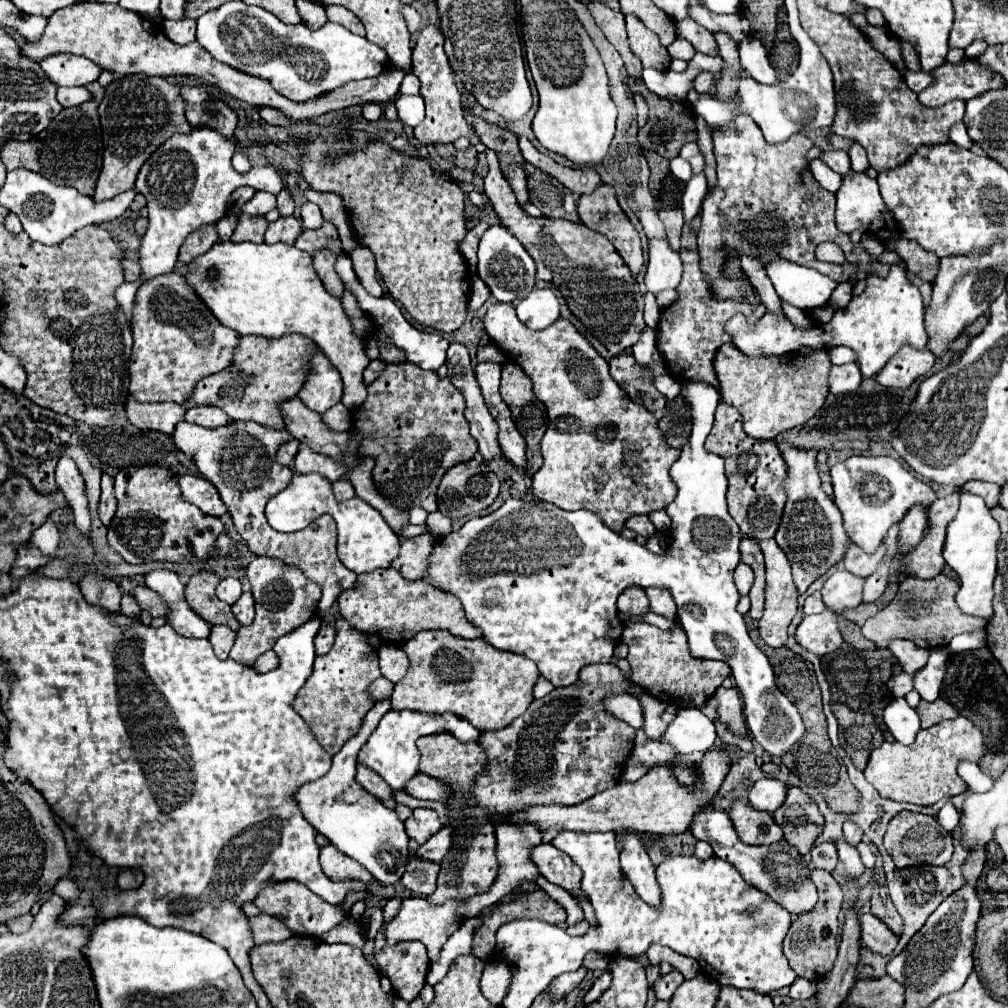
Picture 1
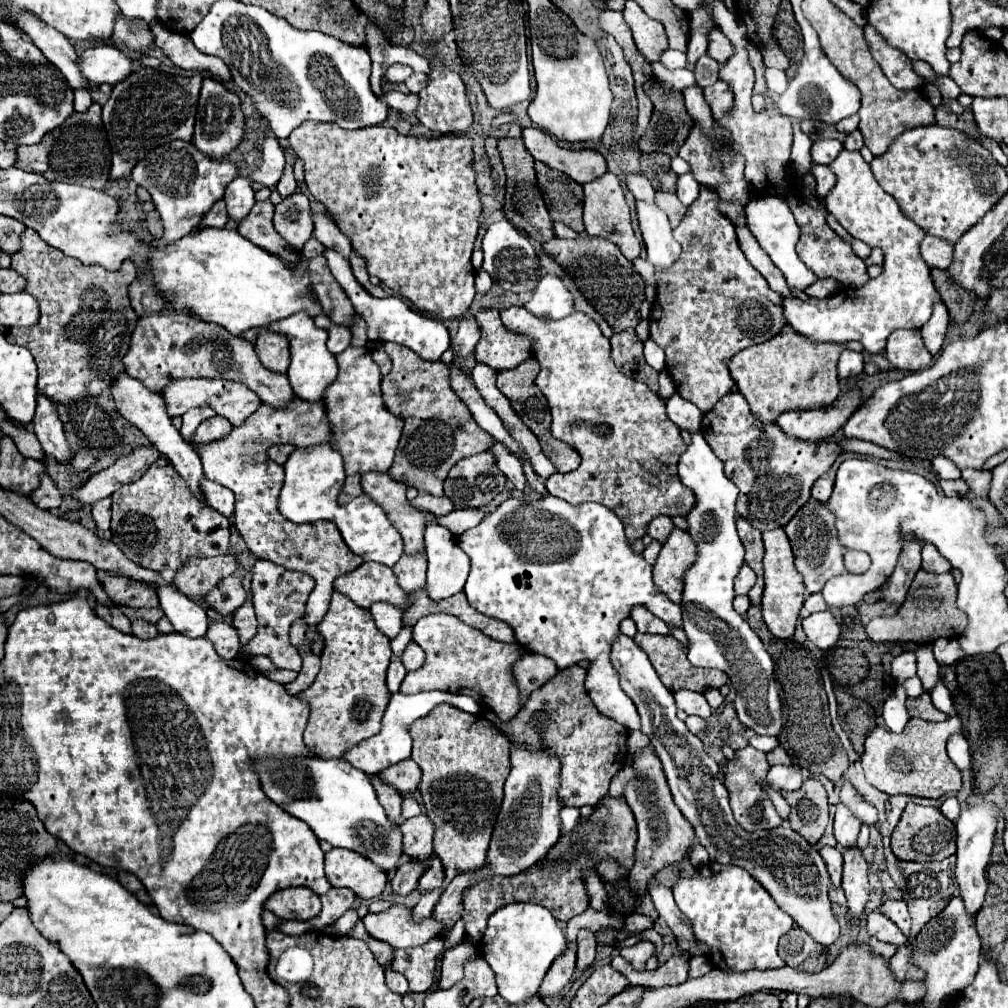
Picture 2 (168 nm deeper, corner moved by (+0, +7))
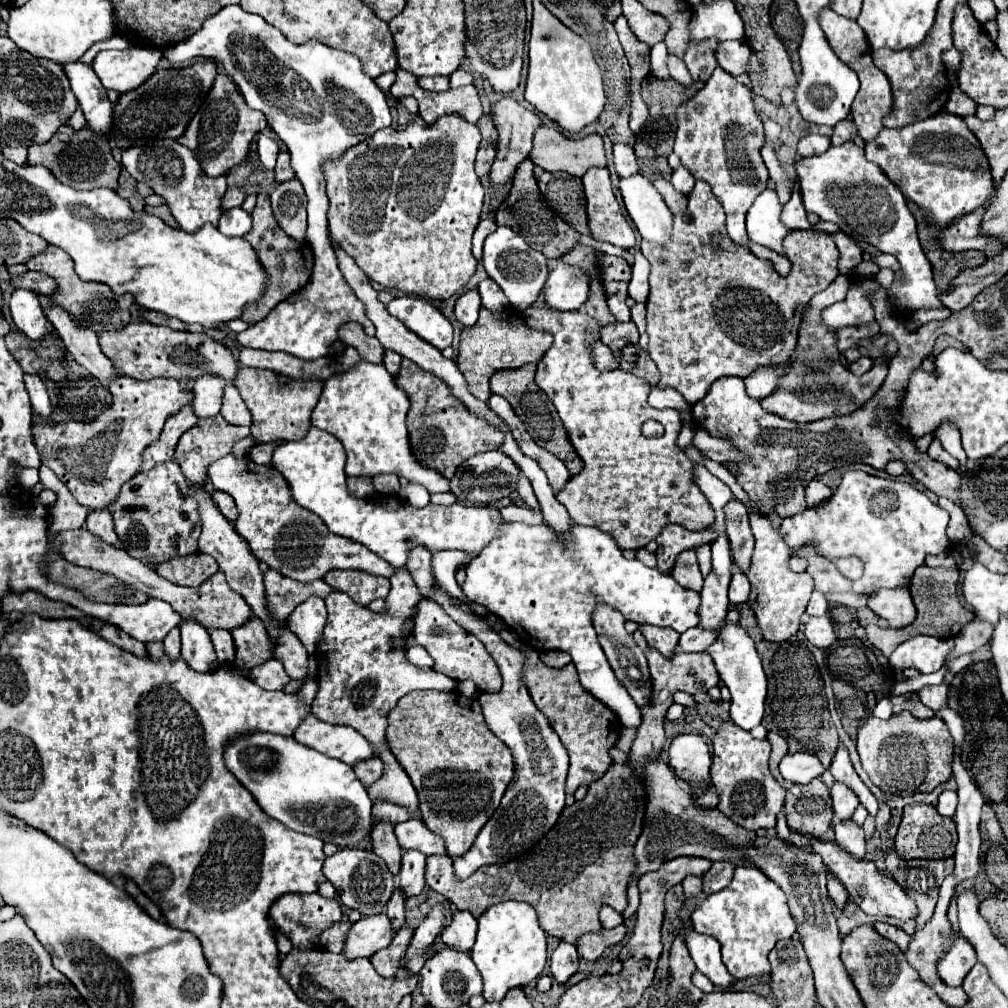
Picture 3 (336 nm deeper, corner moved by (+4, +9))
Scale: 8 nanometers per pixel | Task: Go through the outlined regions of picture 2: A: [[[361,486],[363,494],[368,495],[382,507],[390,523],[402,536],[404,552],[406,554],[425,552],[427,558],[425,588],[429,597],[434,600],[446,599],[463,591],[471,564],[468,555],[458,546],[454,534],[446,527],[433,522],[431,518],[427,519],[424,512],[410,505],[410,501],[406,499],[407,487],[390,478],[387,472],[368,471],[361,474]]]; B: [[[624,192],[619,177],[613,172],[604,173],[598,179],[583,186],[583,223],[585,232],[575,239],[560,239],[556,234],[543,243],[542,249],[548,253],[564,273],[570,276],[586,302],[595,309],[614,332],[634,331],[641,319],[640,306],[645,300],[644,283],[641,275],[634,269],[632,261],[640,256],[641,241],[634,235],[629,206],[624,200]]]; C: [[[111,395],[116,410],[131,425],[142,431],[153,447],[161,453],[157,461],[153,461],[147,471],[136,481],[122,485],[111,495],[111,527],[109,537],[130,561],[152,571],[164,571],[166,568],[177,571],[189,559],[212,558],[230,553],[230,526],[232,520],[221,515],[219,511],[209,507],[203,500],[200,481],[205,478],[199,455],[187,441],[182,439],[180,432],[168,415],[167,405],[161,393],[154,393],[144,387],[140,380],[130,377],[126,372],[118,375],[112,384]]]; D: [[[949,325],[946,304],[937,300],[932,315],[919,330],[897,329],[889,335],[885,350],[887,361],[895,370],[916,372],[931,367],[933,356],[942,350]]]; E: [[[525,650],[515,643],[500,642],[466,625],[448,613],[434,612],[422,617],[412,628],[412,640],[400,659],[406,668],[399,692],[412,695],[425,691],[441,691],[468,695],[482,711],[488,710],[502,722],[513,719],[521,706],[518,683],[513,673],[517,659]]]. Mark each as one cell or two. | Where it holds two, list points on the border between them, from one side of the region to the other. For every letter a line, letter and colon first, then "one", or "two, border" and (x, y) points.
A: two, border (426, 518), (423, 535), (425, 551)
B: two, border (584, 233), (591, 236), (608, 238), (631, 262)
C: two, border (161, 456), (164, 455), (168, 459), (188, 488), (202, 498)
D: two, border (919, 329), (925, 348), (932, 356)
E: two, border (411, 641), (413, 640), (423, 651), (424, 659), (417, 668), (407, 672)

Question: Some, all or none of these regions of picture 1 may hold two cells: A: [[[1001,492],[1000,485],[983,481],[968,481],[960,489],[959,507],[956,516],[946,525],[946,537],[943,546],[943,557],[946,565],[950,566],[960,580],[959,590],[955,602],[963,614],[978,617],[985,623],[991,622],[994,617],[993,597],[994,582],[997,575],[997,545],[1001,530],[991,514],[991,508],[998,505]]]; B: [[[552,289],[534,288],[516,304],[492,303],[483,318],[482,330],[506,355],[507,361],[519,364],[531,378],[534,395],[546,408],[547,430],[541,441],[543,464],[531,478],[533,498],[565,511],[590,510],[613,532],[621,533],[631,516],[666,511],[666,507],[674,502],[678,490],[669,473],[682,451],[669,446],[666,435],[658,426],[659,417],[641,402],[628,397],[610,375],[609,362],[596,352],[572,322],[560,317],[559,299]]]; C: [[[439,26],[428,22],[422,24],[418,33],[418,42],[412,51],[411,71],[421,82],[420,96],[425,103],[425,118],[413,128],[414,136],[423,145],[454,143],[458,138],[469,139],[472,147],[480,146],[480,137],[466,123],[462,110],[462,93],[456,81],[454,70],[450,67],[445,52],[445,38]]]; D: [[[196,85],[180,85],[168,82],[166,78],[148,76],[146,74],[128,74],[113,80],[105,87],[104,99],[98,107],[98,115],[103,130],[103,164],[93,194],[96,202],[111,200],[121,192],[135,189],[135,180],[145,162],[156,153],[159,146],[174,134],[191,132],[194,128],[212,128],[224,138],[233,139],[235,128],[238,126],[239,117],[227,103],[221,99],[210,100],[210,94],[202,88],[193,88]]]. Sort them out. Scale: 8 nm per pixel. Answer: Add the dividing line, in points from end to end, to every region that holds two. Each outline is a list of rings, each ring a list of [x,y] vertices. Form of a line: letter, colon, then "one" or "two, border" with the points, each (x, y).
A: two, border (960, 491), (964, 490), (978, 495), (990, 509)
B: two, border (514, 304), (515, 314), (532, 329), (543, 329), (560, 318)
C: one
D: two, border (183, 85), (180, 88), (180, 93), (186, 102), (184, 115), (192, 129)

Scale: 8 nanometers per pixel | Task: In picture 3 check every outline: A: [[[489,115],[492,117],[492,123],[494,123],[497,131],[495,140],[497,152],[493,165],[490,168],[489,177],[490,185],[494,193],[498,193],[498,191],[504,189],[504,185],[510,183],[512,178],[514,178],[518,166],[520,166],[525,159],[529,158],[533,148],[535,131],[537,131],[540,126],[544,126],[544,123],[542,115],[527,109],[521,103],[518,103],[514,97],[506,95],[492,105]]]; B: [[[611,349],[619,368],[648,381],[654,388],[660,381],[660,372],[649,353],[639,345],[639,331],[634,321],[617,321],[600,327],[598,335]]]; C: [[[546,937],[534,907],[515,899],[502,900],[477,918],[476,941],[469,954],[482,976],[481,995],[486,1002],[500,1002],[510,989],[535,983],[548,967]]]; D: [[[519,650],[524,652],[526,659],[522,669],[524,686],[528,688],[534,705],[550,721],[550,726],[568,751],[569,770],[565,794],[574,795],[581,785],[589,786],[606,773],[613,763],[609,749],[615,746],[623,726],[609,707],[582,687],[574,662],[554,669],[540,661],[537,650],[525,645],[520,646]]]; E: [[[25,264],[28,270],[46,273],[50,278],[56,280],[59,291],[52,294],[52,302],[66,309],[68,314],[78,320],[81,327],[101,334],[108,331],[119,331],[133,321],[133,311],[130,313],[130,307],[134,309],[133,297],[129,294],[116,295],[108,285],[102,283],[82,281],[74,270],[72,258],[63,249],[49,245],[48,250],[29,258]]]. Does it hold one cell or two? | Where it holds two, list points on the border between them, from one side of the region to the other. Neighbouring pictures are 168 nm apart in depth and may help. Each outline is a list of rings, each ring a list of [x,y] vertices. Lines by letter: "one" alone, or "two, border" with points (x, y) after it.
A: one
B: one
C: one
D: one
E: one

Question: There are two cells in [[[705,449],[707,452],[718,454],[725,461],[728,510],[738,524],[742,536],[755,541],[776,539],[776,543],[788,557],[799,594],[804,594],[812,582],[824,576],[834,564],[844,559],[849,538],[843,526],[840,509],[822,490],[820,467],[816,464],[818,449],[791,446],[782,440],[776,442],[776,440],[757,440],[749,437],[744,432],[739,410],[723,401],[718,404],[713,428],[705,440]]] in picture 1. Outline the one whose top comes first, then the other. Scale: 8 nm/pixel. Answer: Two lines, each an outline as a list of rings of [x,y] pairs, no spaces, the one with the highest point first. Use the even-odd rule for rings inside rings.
[[[720,401],[713,428],[705,440],[705,449],[718,454],[725,461],[728,510],[738,524],[742,536],[755,541],[775,538],[787,502],[783,481],[787,478],[788,470],[776,440],[757,440],[749,437],[744,432],[739,410]]]
[[[782,440],[777,442],[777,445],[788,470],[787,478],[783,481],[787,502],[775,539],[788,557],[796,589],[799,594],[804,594],[812,582],[824,576],[834,564],[844,559],[849,538],[843,526],[840,509],[822,490],[820,467],[816,464],[819,450],[791,446]]]

